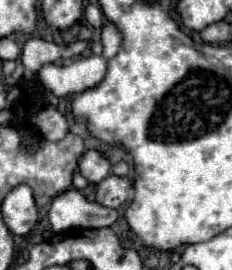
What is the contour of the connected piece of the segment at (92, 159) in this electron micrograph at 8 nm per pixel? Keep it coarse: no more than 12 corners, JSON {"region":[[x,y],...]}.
{"region":[[88,150],[80,174],[100,182],[110,174],[110,160],[100,150]]}

